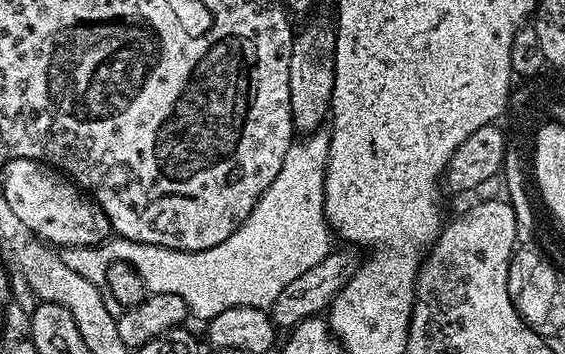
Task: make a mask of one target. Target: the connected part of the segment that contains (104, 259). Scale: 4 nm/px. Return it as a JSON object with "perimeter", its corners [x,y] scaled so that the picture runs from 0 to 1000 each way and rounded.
{"perimeter":[[[561,370],[519,395],[515,415],[506,427],[499,483],[492,483],[485,517],[478,517],[478,528],[457,562],[450,596],[442,596],[442,607],[425,633],[421,653],[414,653],[407,675],[386,686],[386,698],[331,715],[200,667],[181,692],[140,692],[129,703],[108,701],[104,718],[110,743],[117,743],[124,766],[138,766],[145,788],[154,788],[156,797],[166,799],[166,811],[173,811],[173,833],[181,833],[181,859],[186,862],[188,879],[195,879],[195,890],[204,895],[211,895],[216,876],[209,845],[202,845],[202,831],[196,828],[191,791],[188,791],[188,766],[204,737],[230,743],[230,754],[237,754],[255,791],[255,814],[262,828],[322,833],[322,845],[333,859],[335,887],[347,893],[349,884],[356,901],[386,890],[407,867],[430,862],[480,867],[485,845],[499,833],[499,819],[515,794],[527,788],[527,777],[549,766],[549,754],[570,743],[570,732],[579,726],[589,701],[591,669],[573,613],[573,477],[581,466],[581,393],[579,373]]]}

